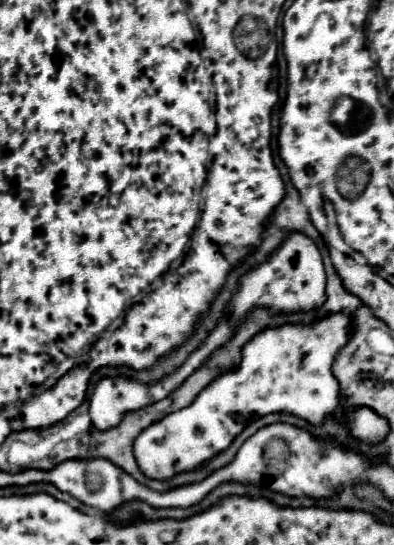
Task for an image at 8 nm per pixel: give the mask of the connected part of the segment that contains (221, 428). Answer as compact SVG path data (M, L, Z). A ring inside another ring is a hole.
M334 313L326 319L320 319L312 325L282 325L278 329L266 329L256 335L242 349L242 363L238 369L232 369L218 379L214 379L190 407L166 415L162 421L144 429L134 441L134 457L148 479L166 481L178 473L198 469L204 461L226 451L230 443L244 431L252 421L268 413L290 413L310 425L322 425L328 417L342 415L342 397L338 379L332 373L332 361L342 345L350 339L350 317L346 313Z

